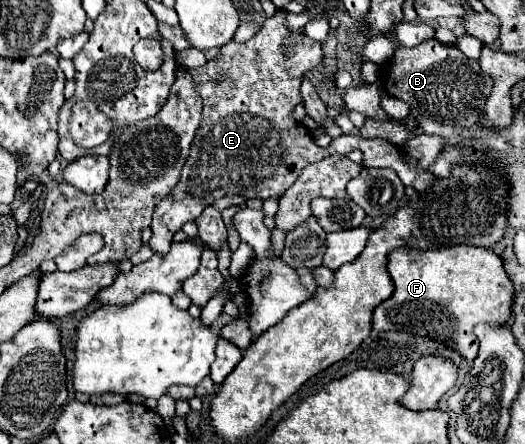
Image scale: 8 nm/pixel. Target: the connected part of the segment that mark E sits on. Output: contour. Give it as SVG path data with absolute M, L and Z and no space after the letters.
M301 36L297 40L297 60L289 58L289 70L281 70L281 38L251 38L249 42L227 42L225 46L219 48L217 56L207 60L205 66L201 68L191 68L189 74L195 80L195 88L199 92L199 96L203 98L203 122L195 134L195 140L191 144L191 154L187 158L187 164L183 166L181 172L181 180L177 182L177 186L173 188L173 192L159 202L159 206L153 212L153 236L149 240L151 248L159 254L165 254L171 246L173 234L189 220L195 220L207 206L213 204L215 198L221 198L225 194L241 194L245 198L271 198L271 196L281 196L301 174L301 170L311 164L321 160L323 156L329 154L339 154L339 156L347 156L353 148L359 148L363 152L363 162L365 168L393 168L397 172L397 176L401 178L401 182L405 186L413 186L419 194L429 190L433 186L433 182L437 180L437 176L429 170L413 170L411 166L405 166L405 162L401 162L401 158L397 158L397 148L383 140L383 138L363 138L363 136L355 136L355 134L343 134L341 138L333 140L327 148L319 148L313 142L311 132L295 122L291 118L293 106L297 106L301 102L299 96L299 86L301 80L305 76L307 70L313 70L321 64L323 52L321 52L321 44L309 40L307 36Z

